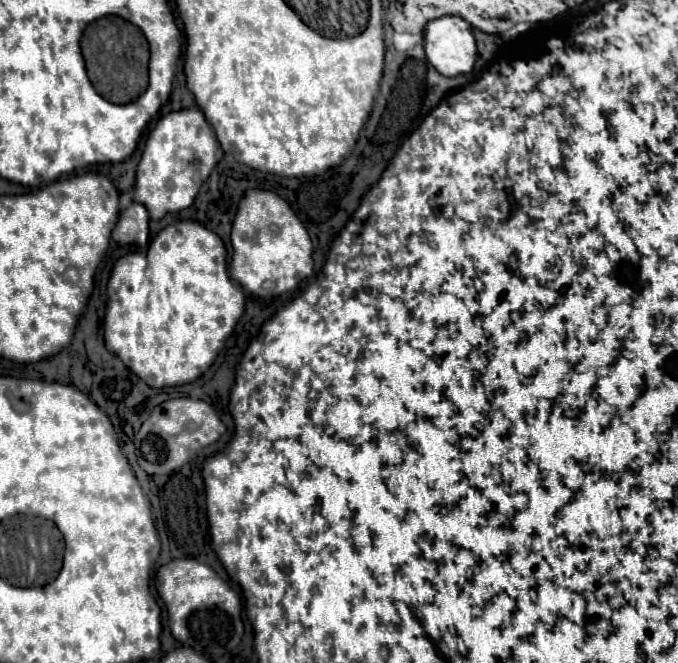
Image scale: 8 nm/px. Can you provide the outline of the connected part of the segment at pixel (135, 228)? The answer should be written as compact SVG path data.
M132 202L122 214L112 232L112 238L118 244L148 244L148 212L142 204Z

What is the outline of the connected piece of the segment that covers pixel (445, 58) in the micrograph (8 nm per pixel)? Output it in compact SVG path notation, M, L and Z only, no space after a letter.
M440 16L426 24L424 50L428 62L442 76L466 74L476 62L472 26L460 16Z

